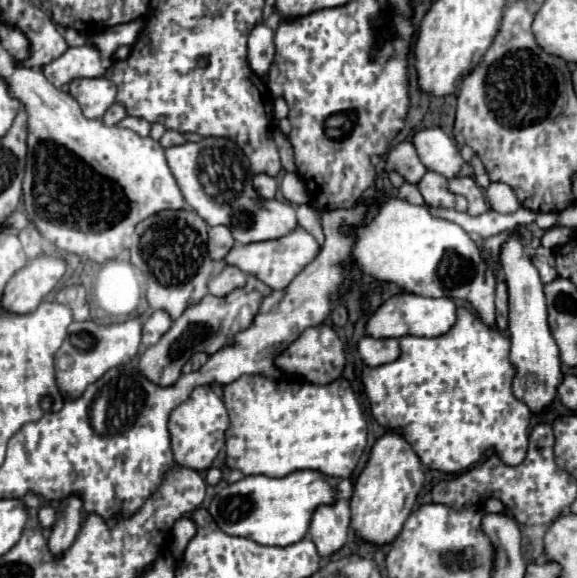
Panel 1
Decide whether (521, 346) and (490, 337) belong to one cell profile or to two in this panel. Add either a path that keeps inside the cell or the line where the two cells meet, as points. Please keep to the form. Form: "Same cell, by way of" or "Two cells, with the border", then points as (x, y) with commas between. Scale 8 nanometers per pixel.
Two cells, with the border (507, 333), (511, 342), (509, 359), (515, 370), (512, 392), (518, 400), (526, 403), (531, 413)

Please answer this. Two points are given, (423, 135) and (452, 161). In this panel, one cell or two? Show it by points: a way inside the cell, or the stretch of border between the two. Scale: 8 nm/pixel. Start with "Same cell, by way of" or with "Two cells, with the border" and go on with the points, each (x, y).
Same cell, by way of (436, 147)

